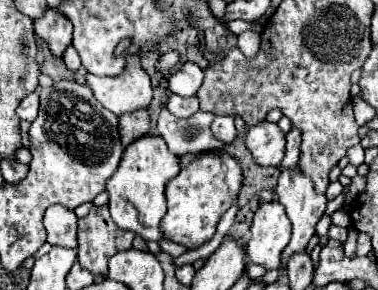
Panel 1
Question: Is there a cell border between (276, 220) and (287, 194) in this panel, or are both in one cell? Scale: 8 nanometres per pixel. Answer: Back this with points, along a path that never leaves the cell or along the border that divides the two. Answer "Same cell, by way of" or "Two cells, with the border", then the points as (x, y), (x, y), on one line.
Two cells, with the border (279, 201), (280, 204), (284, 206), (287, 217), (290, 219), (292, 225), (290, 243), (288, 244), (288, 247), (284, 250), (282, 265), (279, 269)

